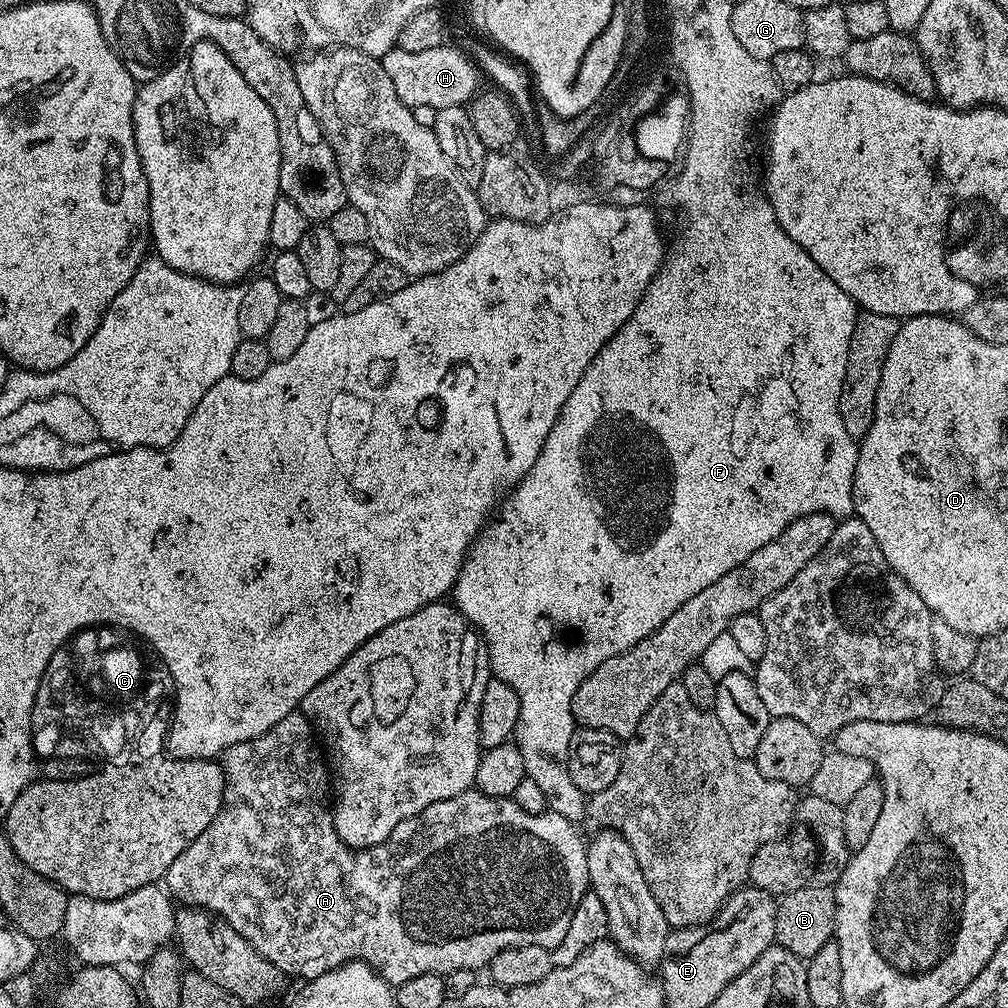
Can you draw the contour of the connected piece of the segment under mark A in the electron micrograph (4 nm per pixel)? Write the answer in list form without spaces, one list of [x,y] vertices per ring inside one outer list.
[[[299,710],[286,714],[282,722],[270,726],[270,730],[258,738],[230,746],[219,757],[218,763],[224,772],[222,806],[214,822],[210,822],[210,826],[206,826],[206,830],[202,830],[202,834],[198,834],[198,838],[194,838],[194,842],[190,842],[190,846],[186,846],[186,850],[174,858],[174,862],[170,862],[170,870],[164,875],[163,883],[177,901],[180,899],[181,905],[202,908],[234,926],[234,930],[238,930],[238,934],[242,934],[242,938],[246,938],[246,942],[250,942],[250,946],[254,946],[262,958],[274,962],[274,966],[278,966],[285,977],[301,976],[301,981],[307,982],[346,962],[361,960],[379,972],[388,984],[399,986],[427,972],[445,974],[454,970],[483,969],[502,950],[518,946],[542,946],[551,950],[558,946],[558,942],[562,942],[570,926],[570,918],[574,918],[574,906],[578,906],[584,893],[589,891],[586,840],[576,833],[577,825],[573,821],[551,810],[542,814],[526,814],[526,810],[520,809],[510,798],[490,798],[475,790],[434,802],[434,806],[426,806],[426,810],[414,814],[414,818],[398,822],[390,838],[378,842],[373,848],[347,848],[338,838],[332,821],[330,772],[321,745],[312,725]]]

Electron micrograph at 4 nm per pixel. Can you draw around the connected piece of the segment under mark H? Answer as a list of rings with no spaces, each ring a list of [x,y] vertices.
[[[456,46],[422,50],[418,54],[394,47],[382,57],[382,63],[386,78],[394,82],[394,94],[398,94],[400,101],[410,109],[416,106],[436,109],[455,104],[464,106],[482,88],[482,76],[476,64]]]

